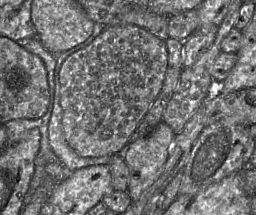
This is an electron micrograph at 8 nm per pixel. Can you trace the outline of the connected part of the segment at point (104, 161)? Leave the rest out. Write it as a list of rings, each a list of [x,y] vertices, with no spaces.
[[[99,23],[94,24],[91,36],[83,43],[64,51],[56,56],[56,67],[54,70],[55,90],[53,95],[53,108],[48,126],[49,142],[51,148],[61,164],[68,173],[78,169],[96,166],[108,165],[112,156],[102,157],[81,157],[66,142],[62,125],[62,107],[60,106],[60,82],[59,72],[63,62],[73,53],[89,45],[98,35],[100,35],[106,26]]]

